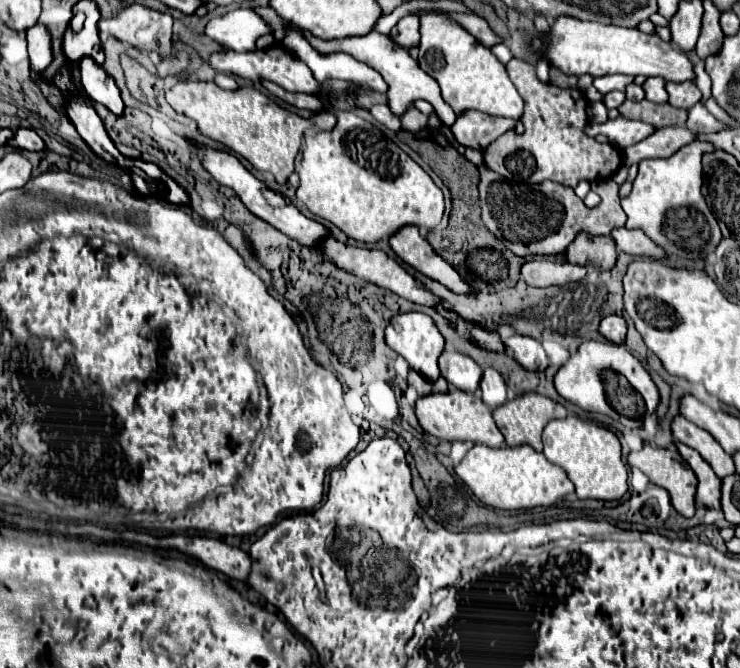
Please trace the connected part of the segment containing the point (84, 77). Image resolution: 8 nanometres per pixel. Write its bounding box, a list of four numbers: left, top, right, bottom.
[79,57,123,115]

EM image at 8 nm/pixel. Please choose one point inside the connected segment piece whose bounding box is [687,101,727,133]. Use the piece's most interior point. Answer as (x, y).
(700, 120)

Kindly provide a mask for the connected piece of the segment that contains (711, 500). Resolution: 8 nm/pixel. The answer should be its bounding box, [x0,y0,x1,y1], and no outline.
[677,443,721,509]

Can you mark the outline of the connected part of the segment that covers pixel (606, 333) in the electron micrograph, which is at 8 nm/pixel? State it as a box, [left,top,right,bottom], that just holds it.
[599,315,627,343]

